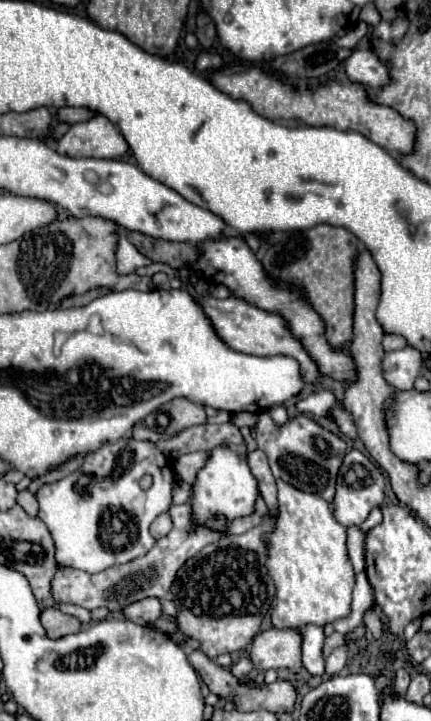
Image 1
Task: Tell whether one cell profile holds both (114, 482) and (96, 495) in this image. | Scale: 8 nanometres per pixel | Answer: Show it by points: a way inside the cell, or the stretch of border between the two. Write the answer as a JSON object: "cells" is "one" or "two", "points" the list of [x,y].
{"cells":"one","points":[[96,487]]}

